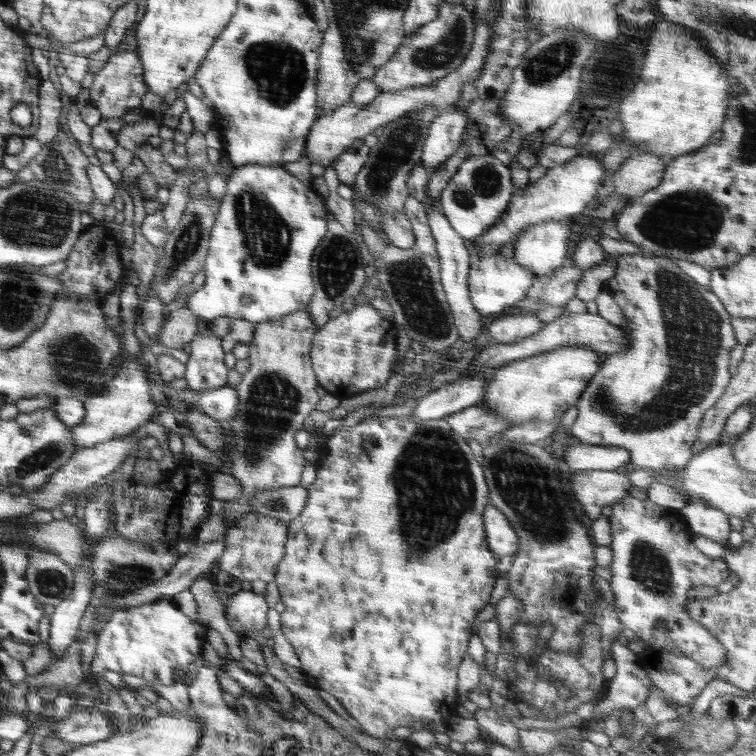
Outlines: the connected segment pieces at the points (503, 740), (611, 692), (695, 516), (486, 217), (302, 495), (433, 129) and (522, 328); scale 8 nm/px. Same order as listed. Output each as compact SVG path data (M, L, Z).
M489 691L491 707L488 709L478 709L471 716L477 720L479 726L489 734L492 743L502 744L512 750L520 750L522 744L518 737L518 728L512 721L503 719L498 714L501 708L509 699L498 692Z
M617 641L613 643L612 656L617 666L616 675L610 680L607 696L594 706L594 718L600 726L604 718L596 718L597 712L607 716L622 707L634 710L645 702L650 689L648 671L636 662L639 655Z
M697 500L687 503L679 516L687 522L694 536L704 535L712 541L728 545L729 535L733 529L729 515L722 510L716 509L704 500Z
M495 155L469 157L455 171L440 193L442 213L460 237L472 240L482 236L495 225L510 204L514 190L509 168L499 162Z
M303 486L270 488L264 492L254 492L251 508L255 513L286 523L295 520L306 507L308 490Z
M446 109L430 122L421 157L423 168L430 175L461 145L468 124L466 113L465 110Z
M535 314L498 315L489 320L488 329L493 342L510 344L540 332L544 325Z

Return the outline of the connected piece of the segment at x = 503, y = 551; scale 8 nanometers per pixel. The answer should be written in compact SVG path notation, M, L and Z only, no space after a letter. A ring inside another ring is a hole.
M492 504L485 507L483 528L488 549L496 556L512 556L518 551L518 538L512 530L512 526L504 514Z

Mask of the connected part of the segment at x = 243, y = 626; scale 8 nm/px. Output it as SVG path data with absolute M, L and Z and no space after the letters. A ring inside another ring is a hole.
M252 590L237 592L223 607L228 623L239 638L247 636L246 630L262 630L267 626L269 608L264 595Z

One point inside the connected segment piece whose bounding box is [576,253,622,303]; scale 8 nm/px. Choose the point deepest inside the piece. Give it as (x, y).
(594, 280)

